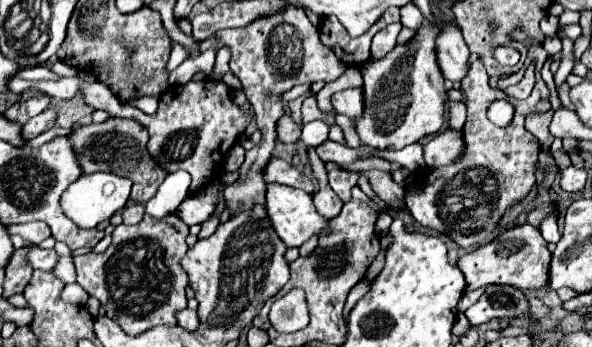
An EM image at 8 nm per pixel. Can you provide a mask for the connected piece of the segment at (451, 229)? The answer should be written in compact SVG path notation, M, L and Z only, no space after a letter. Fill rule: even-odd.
M515 27L512 36L529 45L526 64L517 73L500 78L498 87L491 87L482 61L478 59L473 62L473 65L469 67L467 77L461 81L461 87L459 87L459 91L465 97L463 103L467 105L467 121L463 125L463 141L465 141L463 155L451 161L449 165L439 167L439 175L435 179L431 179L431 173L425 173L421 179L423 191L405 193L405 205L417 223L421 223L423 227L435 229L441 235L451 237L463 249L471 249L483 239L489 239L491 233L497 229L501 217L509 209L513 209L521 199L525 199L531 187L535 185L535 165L541 153L541 145L539 145L539 139L525 129L525 117L531 113L545 113L551 109L547 85L543 83L539 75L543 63L547 61L547 53L543 45L527 37L521 31L521 27ZM532 61L535 63L537 81L531 95L523 101L511 99L515 105L513 123L505 129L495 127L485 117L487 105L493 99L507 97L502 90L520 82Z

